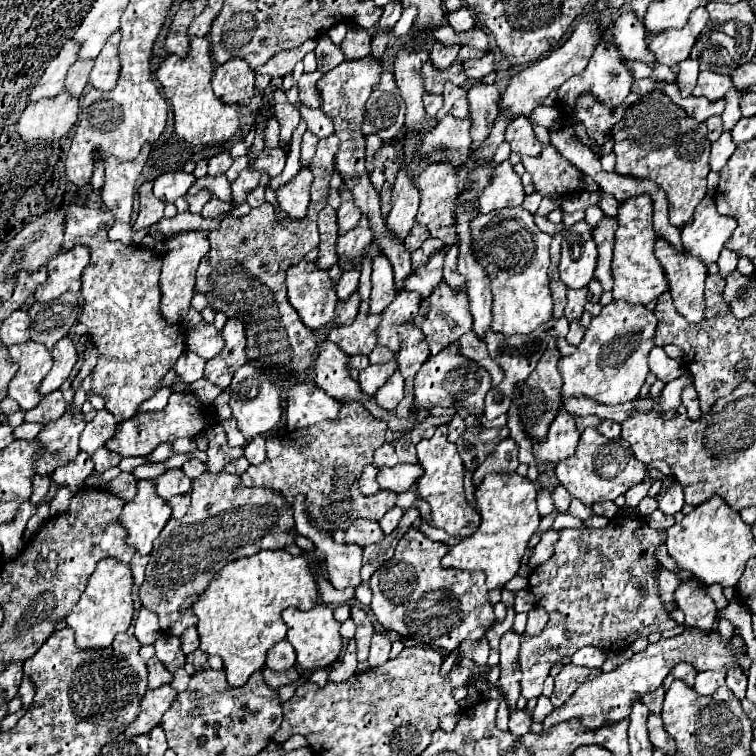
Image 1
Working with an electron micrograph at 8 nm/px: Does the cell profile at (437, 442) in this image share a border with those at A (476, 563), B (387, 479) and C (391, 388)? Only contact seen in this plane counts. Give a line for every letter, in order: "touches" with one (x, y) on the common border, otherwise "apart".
A: touches (477, 527)
B: touches (422, 474)
C: apart

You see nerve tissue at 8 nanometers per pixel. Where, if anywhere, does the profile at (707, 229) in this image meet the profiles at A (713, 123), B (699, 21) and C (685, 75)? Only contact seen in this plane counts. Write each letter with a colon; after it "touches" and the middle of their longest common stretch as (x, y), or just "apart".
A: apart
B: apart
C: apart

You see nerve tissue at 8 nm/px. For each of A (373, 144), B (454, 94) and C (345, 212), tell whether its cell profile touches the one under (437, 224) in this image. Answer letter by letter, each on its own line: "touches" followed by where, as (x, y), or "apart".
A: apart
B: apart
C: apart

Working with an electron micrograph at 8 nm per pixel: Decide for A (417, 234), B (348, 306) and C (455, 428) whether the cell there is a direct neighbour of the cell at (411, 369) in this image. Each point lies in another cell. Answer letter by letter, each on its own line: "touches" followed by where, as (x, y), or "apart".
A: apart
B: apart
C: apart

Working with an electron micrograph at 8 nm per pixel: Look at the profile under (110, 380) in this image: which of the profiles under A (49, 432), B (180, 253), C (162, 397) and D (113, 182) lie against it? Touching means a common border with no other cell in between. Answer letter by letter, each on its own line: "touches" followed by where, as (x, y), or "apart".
A: apart
B: touches (161, 295)
C: touches (146, 399)
D: touches (112, 226)

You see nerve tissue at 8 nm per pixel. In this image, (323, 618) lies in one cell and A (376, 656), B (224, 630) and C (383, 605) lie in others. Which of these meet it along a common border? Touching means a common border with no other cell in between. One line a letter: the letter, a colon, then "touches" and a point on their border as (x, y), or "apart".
A: apart
B: touches (298, 609)
C: apart

